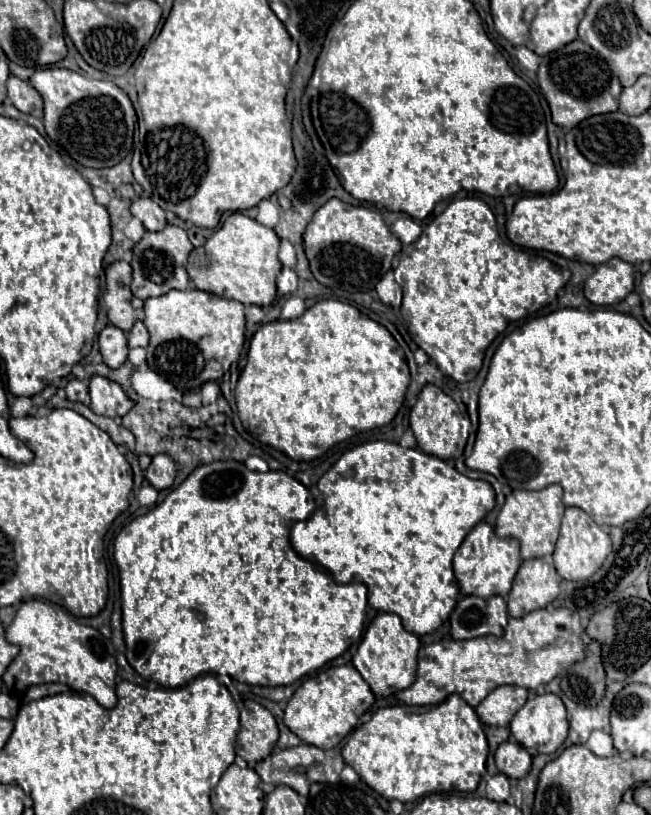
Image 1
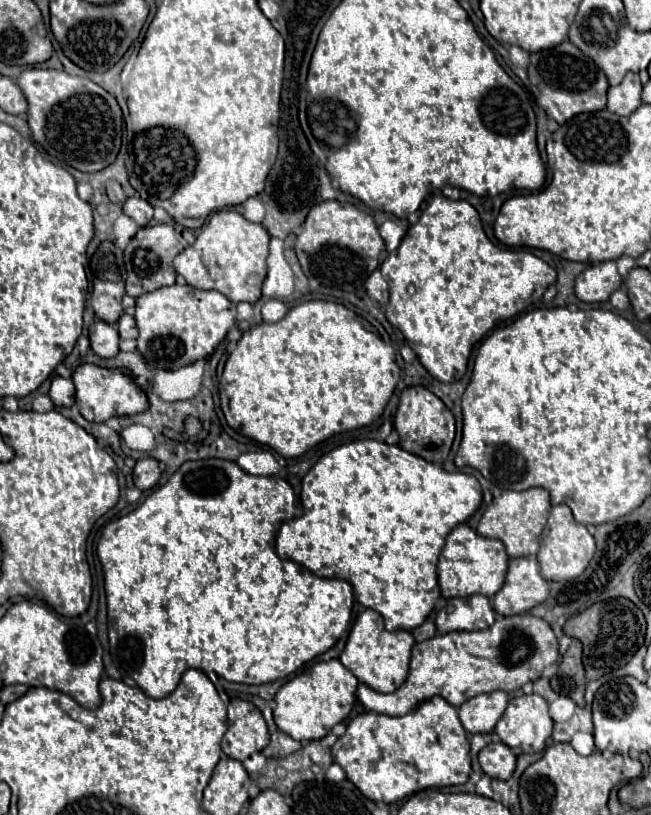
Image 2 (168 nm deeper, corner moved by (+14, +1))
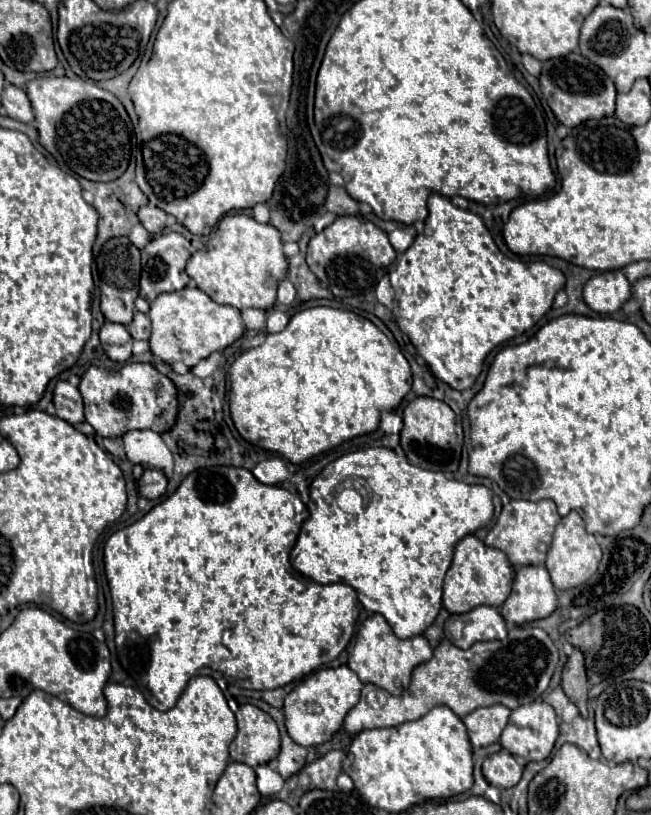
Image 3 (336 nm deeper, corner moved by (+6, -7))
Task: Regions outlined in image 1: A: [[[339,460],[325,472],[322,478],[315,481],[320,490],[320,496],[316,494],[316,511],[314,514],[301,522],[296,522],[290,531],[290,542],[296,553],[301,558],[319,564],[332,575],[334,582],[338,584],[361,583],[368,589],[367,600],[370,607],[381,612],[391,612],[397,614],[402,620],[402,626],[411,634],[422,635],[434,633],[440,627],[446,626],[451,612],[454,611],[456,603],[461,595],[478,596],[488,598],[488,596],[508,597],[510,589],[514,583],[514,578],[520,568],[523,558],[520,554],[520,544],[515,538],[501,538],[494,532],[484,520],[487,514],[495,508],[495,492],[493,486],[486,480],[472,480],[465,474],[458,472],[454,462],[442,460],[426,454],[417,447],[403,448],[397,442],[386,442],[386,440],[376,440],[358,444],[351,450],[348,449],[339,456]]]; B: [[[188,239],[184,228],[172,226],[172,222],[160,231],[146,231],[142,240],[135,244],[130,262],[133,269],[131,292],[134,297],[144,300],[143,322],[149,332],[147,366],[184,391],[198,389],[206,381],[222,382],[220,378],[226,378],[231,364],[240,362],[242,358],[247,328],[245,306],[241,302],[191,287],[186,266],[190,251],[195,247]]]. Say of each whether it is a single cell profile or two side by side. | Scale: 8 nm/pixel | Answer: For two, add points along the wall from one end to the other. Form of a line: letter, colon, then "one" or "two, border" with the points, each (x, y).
A: two, border (483, 521), (481, 520), (463, 538), (452, 556), (452, 571), (460, 595)
B: two, border (191, 287), (186, 289), (170, 289), (162, 295), (148, 297), (144, 301)

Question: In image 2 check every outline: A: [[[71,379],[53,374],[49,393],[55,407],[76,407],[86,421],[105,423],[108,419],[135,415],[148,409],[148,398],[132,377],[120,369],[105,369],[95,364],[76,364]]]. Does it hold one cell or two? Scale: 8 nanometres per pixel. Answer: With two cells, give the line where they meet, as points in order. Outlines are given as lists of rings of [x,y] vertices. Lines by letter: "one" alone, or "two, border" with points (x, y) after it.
A: two, border (71, 379), (74, 386), (75, 406)

